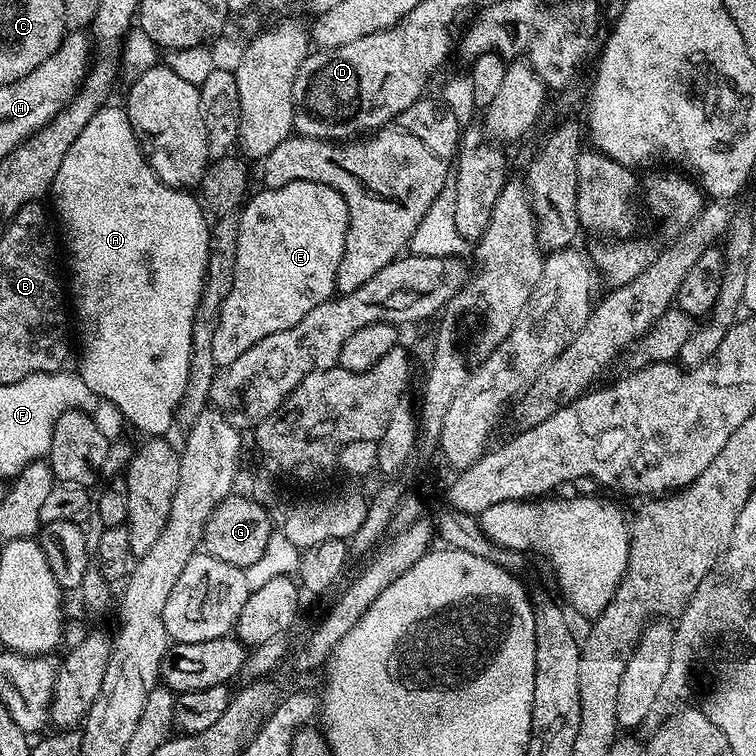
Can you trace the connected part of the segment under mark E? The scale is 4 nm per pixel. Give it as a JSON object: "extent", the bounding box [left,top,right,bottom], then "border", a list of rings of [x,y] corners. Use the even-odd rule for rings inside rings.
{"extent":[214,182,348,366],"border":[[[290,182],[281,188],[264,188],[243,205],[239,213],[238,258],[234,261],[234,286],[222,302],[222,318],[218,318],[218,330],[214,334],[214,362],[226,366],[250,346],[278,334],[278,330],[290,330],[314,306],[333,299],[336,292],[336,275],[342,262],[342,250],[346,246],[348,211],[344,196],[318,182]]]}

